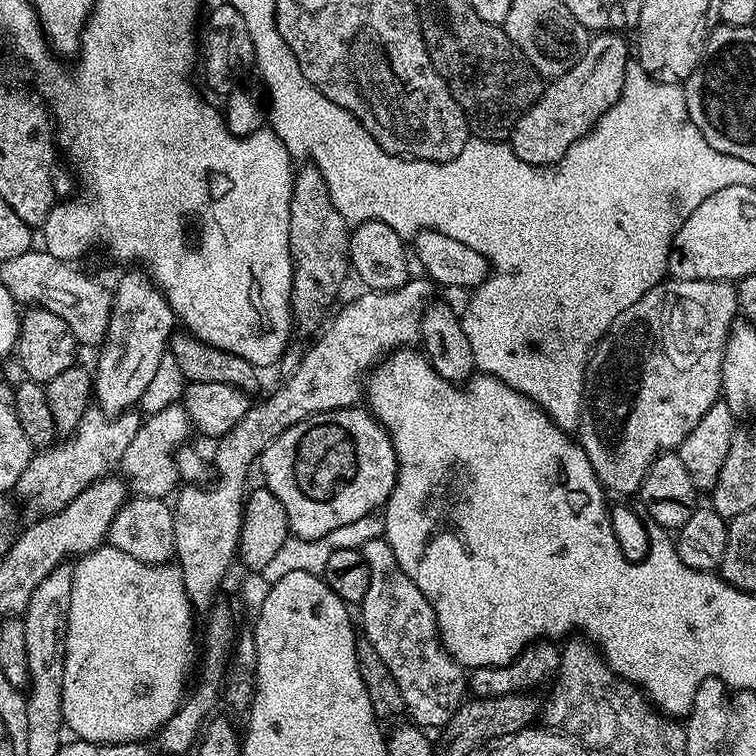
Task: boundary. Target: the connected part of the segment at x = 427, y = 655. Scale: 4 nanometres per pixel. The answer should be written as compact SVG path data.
M371 540L364 544L362 551L370 566L370 590L358 608L359 623L360 620L364 623L363 639L378 650L382 662L386 662L386 670L394 674L394 682L398 682L398 690L402 690L407 715L412 715L409 716L411 723L425 730L443 729L465 703L465 669L444 648L440 627L436 625L436 615L426 594L422 594L406 570L398 566L398 558L394 558L388 541Z

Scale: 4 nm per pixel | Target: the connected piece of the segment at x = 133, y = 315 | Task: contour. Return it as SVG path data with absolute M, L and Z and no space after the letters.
M140 272L126 273L114 287L108 333L104 335L104 343L99 349L100 357L96 360L96 368L94 367L94 400L109 416L118 416L135 409L136 403L147 394L148 387L156 380L160 363L166 360L166 345L178 324L163 291L156 287L151 275Z

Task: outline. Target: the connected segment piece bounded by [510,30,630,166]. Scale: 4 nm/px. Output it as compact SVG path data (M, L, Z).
M609 30L593 35L578 63L570 70L566 70L566 74L555 77L541 92L540 97L520 115L518 122L512 128L510 147L515 156L522 158L522 162L530 162L537 166L558 163L564 158L566 150L574 146L574 142L581 140L600 121L602 114L606 114L606 110L610 110L610 106L618 102L630 63L628 57L630 44L614 33L615 31Z

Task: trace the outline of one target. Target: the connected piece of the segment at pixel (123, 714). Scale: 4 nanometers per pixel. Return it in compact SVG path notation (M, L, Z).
M101 546L75 561L66 634L62 710L67 731L95 744L147 741L175 714L186 696L184 679L198 648L192 645L194 609L179 567L143 564L122 550Z

